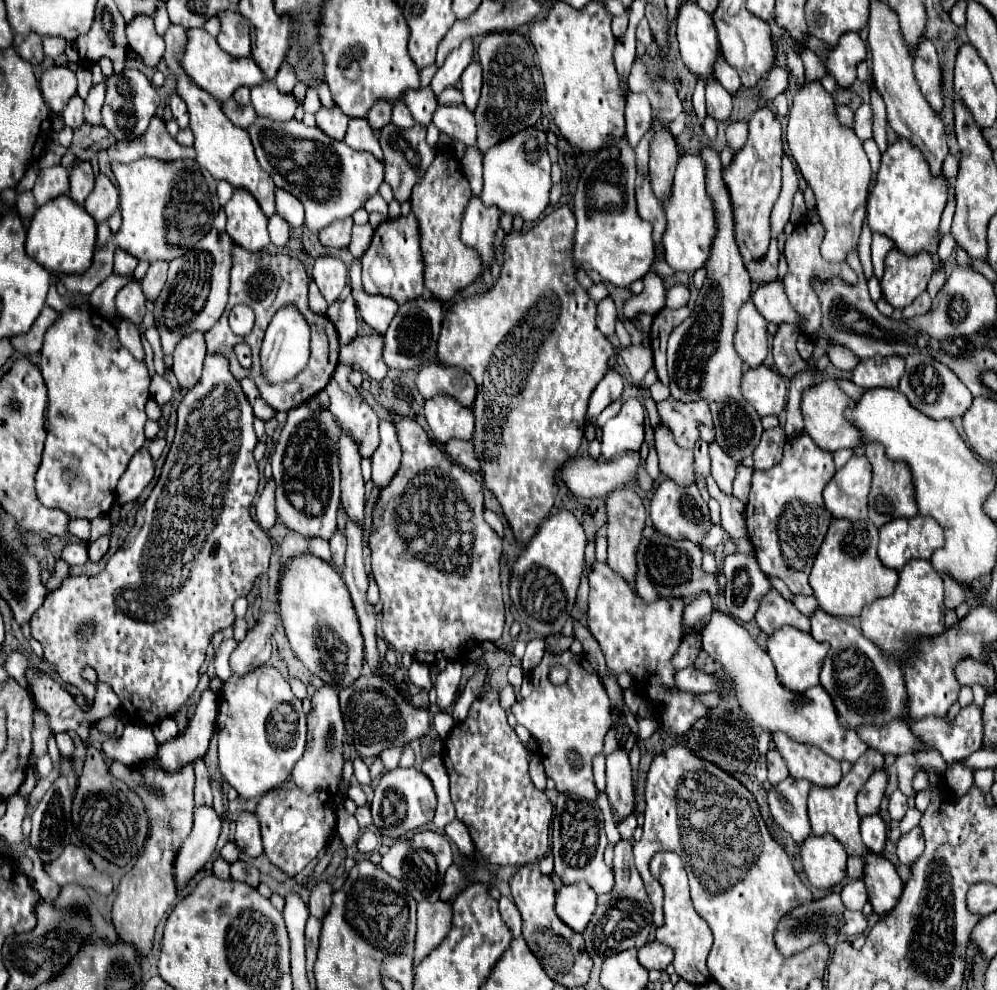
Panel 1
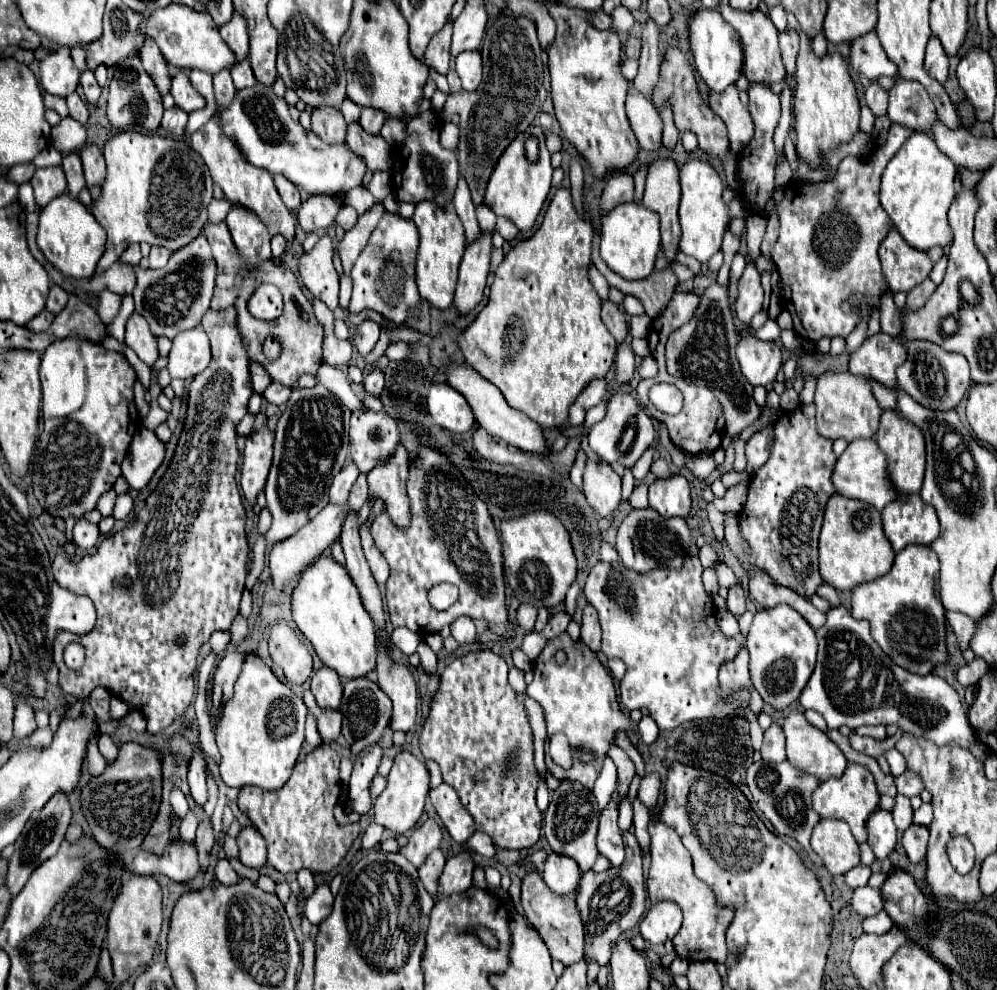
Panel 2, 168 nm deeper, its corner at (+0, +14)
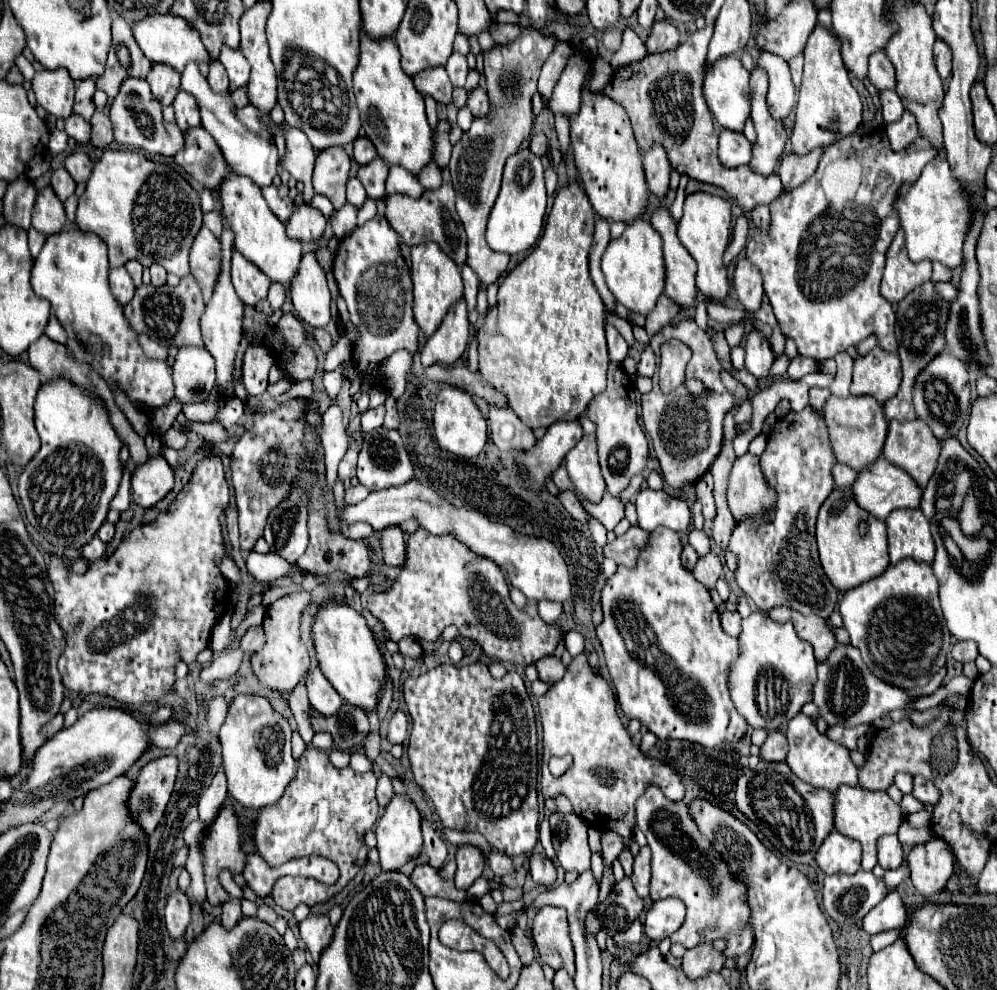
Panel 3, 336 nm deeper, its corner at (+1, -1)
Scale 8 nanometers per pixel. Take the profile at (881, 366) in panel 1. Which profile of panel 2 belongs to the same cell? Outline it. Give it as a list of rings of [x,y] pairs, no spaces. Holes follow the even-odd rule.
[[[877,333],[851,355],[849,371],[861,377],[873,377],[875,381],[883,383],[885,387],[895,387],[897,381],[897,367],[905,361],[905,347],[899,339]]]

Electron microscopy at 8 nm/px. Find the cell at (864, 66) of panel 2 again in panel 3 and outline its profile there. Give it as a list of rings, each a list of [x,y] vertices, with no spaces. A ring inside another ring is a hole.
[[[878,50],[870,56],[870,70],[868,70],[868,80],[882,92],[890,90],[896,84],[896,74],[894,74],[894,64],[890,64],[890,58],[886,56],[884,50]]]

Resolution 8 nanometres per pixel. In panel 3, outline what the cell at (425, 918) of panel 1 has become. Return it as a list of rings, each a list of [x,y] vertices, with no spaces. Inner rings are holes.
[[[464,844],[456,852],[456,864],[458,864],[458,870],[456,870],[456,876],[454,876],[456,888],[466,890],[476,878],[480,878],[484,864],[486,864],[486,858],[476,846]]]

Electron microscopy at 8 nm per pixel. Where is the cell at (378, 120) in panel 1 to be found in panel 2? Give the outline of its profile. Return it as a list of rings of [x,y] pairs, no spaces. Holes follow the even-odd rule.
[[[363,107],[363,109],[361,109],[359,123],[361,123],[363,129],[367,129],[369,133],[379,133],[385,119],[387,119],[387,115],[385,115],[381,109],[369,109],[369,107]]]

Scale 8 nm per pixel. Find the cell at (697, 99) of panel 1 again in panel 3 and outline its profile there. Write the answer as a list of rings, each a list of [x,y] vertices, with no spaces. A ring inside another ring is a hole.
[[[682,179],[680,180],[680,187],[678,190],[678,194],[677,194],[673,204],[670,207],[671,216],[676,223],[678,223],[682,217],[683,205],[684,205],[684,200],[685,200],[685,196],[686,196],[684,189],[686,187],[687,182],[685,183],[685,180],[684,180],[684,182],[681,183],[681,181],[682,181]]]

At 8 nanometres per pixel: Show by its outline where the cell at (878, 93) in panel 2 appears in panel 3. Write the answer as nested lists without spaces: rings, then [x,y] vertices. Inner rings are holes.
[[[884,90],[880,94],[880,102],[882,102],[882,116],[884,116],[886,124],[900,120],[904,106],[902,106],[902,100],[898,98],[898,94],[894,90]]]

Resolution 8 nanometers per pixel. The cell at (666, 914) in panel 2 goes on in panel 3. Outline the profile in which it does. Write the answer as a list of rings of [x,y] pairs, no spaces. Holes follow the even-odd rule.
[[[674,896],[654,902],[646,912],[646,920],[644,920],[646,936],[656,942],[668,938],[672,932],[680,928],[680,924],[684,922],[684,914],[686,914],[686,906],[682,904],[682,900]]]

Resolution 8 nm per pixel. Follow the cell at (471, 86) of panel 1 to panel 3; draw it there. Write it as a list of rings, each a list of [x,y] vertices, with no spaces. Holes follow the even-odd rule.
[[[480,86],[476,90],[472,90],[472,94],[468,96],[468,106],[474,116],[486,116],[486,112],[490,110],[488,100],[486,100],[486,92]]]

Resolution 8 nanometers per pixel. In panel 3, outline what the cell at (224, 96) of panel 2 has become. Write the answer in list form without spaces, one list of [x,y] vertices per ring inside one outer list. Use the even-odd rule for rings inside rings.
[[[214,60],[210,64],[210,72],[208,72],[208,84],[214,92],[228,92],[228,80],[226,80],[226,70],[222,68],[220,60]]]

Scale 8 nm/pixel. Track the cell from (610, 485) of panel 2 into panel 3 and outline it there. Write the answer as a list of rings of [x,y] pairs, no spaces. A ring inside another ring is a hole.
[[[582,436],[582,440],[566,454],[564,466],[574,486],[592,502],[598,502],[606,490],[598,464],[596,436]]]

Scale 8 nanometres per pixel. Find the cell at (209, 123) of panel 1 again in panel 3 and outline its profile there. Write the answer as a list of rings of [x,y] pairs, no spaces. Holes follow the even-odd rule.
[[[228,174],[226,180],[220,186],[218,198],[220,198],[222,210],[228,216],[228,222],[232,226],[234,234],[236,234],[236,250],[246,260],[256,264],[268,276],[270,282],[282,284],[284,292],[288,294],[290,284],[292,284],[292,280],[294,280],[294,276],[298,272],[300,258],[302,258],[300,242],[290,240],[284,234],[284,222],[280,222],[272,214],[266,200],[262,198],[262,190],[250,178],[244,178],[244,176],[238,176],[238,174],[232,174],[232,176]]]

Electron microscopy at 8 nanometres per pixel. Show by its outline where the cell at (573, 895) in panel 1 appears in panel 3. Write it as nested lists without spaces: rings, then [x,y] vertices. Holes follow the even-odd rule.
[[[532,852],[530,854],[530,876],[534,882],[542,884],[542,886],[550,886],[556,878],[556,868],[554,862],[548,856],[542,856],[540,852]]]

